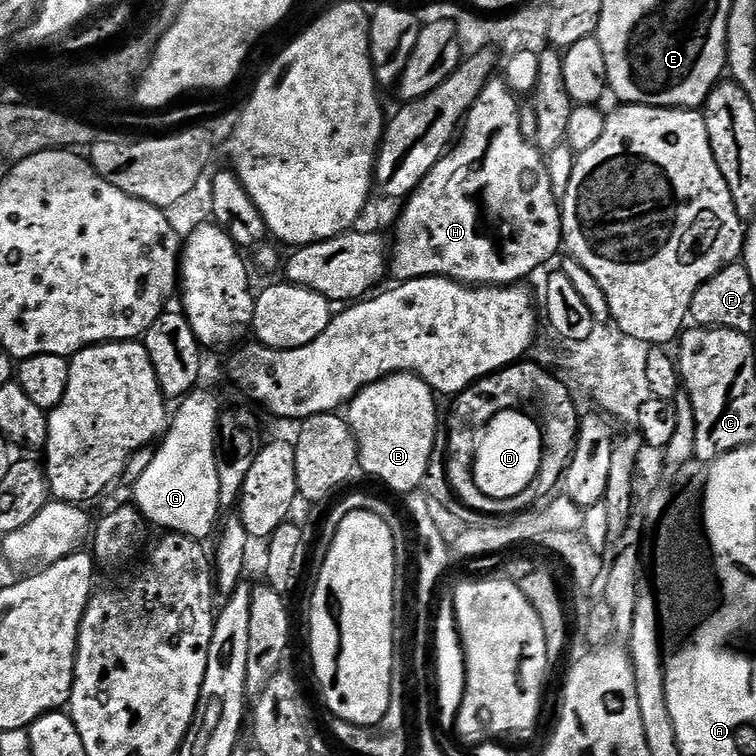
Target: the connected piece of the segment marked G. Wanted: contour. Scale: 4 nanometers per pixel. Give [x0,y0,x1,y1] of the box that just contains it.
[134,390,222,542]

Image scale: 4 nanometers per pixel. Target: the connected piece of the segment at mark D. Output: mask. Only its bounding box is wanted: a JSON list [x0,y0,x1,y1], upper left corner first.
[472,410,544,502]

